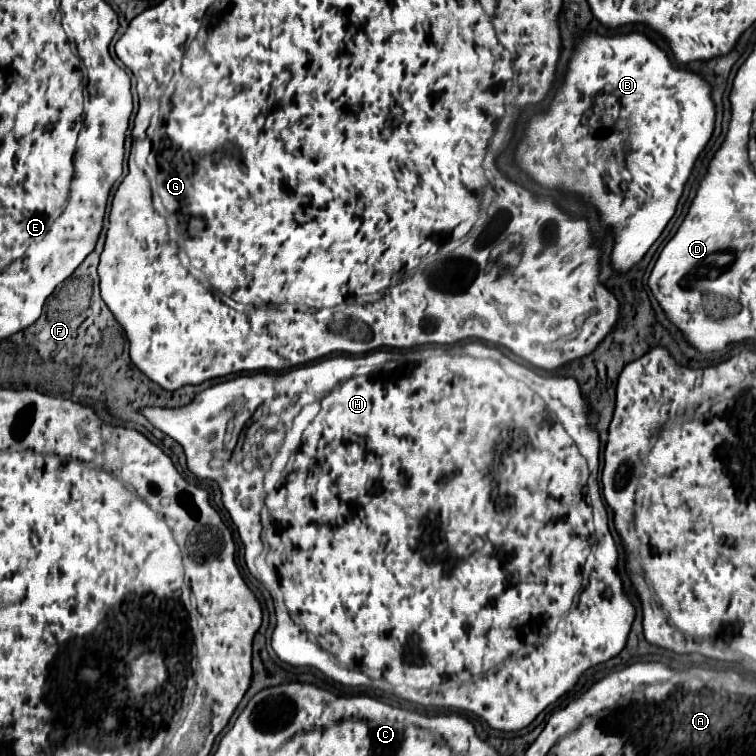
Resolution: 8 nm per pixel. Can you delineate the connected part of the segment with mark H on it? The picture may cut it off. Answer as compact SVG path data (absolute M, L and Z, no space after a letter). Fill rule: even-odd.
M479 340L461 341L454 346L426 345L422 347L421 350L401 350L401 352L387 352L387 350L383 352L383 350L379 350L379 352L375 352L375 354L369 354L369 356L355 356L355 358L346 355L329 356L321 359L319 362L316 361L315 364L305 364L291 368L291 370L285 371L285 374L275 374L275 378L277 378L277 382L275 382L275 396L273 396L273 400L271 400L271 404L269 404L269 410L271 410L271 414L277 414L277 416L279 416L281 434L285 434L289 428L291 428L291 430L287 432L285 442L283 442L279 454L275 456L269 474L267 474L269 462L271 462L271 456L269 456L269 454L273 454L275 448L279 448L279 446L269 446L267 452L261 450L259 456L253 456L253 470L247 472L247 474L237 474L237 462L233 462L233 456L231 456L233 450L235 450L235 446L237 446L239 434L241 434L241 430L243 430L245 424L247 424L247 422L245 422L245 412L241 412L241 406L239 406L239 402L237 402L237 400L239 400L239 398L237 398L237 396L239 396L239 394L237 394L237 376L231 378L231 380L219 382L219 384L215 384L215 386L211 386L211 388L207 388L207 390L203 390L203 392L197 394L187 406L181 406L181 408L143 408L141 414L145 414L147 420L149 420L155 428L159 428L161 432L165 432L167 436L171 436L173 440L177 440L177 442L183 446L183 450L185 450L185 454L187 454L187 468L189 468L197 478L209 478L209 480L215 480L215 482L219 484L219 488L221 488L221 492L223 492L223 504L225 504L225 508L227 508L227 512L229 512L229 516L231 516L231 520L233 520L233 524L235 524L235 528L237 528L237 532L239 532L241 542L245 544L246 565L250 573L269 591L273 599L277 628L275 628L275 632L273 632L271 646L273 646L275 654L277 654L283 662L287 662L287 664L291 664L291 666L313 666L313 668L321 670L325 676L329 676L329 678L333 678L335 682L341 682L341 684L345 684L345 686L371 686L371 688L375 686L375 689L397 695L400 698L404 698L406 701L417 703L425 708L459 708L459 710L467 710L467 712L473 712L473 714L485 718L487 724L489 724L491 728L495 728L495 730L513 732L513 730L521 730L521 728L529 726L549 704L553 704L559 696L563 696L567 690L571 690L571 688L575 686L575 682L579 680L579 676L581 676L587 668L591 668L591 666L595 666L595 664L601 664L601 662L607 662L607 660L611 660L613 656L617 656L617 654L623 650L625 642L627 642L627 634L629 634L631 624L633 624L633 618L635 618L635 608L633 608L633 604L629 602L629 598L623 594L623 584L621 584L621 578L619 578L619 574L617 574L617 548L615 548L613 536L611 536L609 532L603 532L603 536L597 538L597 542L595 542L594 509L591 504L589 504L589 496L587 496L587 478L589 478L589 470L591 470L591 472L597 472L597 470L599 470L599 436L597 436L597 430L595 430L597 416L589 410L587 402L585 402L583 396L581 396L579 384L577 384L573 378L552 378L553 376L552 373L546 373L532 366L525 365L523 359L518 358L513 352L506 348L493 347ZM261 524L263 527L262 535L267 528L273 527L271 530L267 530L267 542L269 542L269 546L271 546L269 552L261 552L261 550L263 550L263 542L261 542Z

